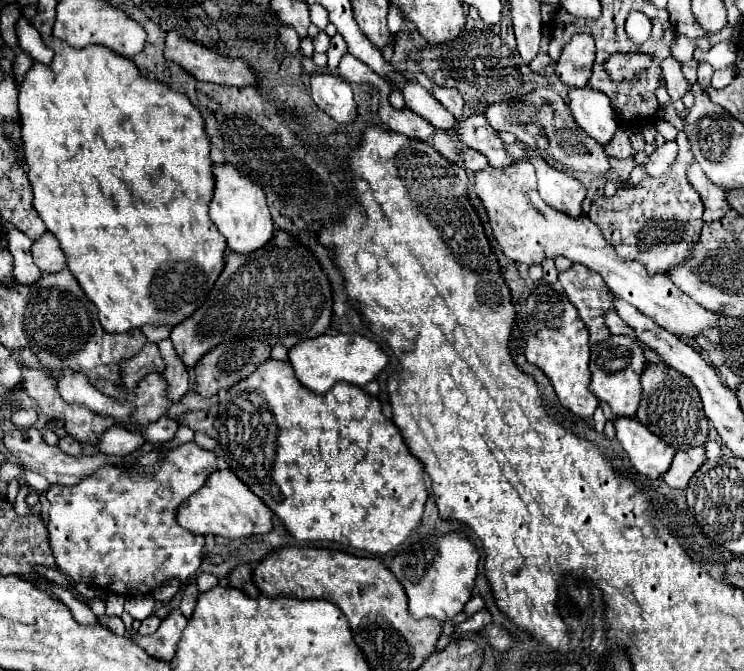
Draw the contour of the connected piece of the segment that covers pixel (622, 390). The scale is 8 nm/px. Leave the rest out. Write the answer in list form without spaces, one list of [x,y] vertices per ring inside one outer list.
[[[610,335],[606,341],[592,345],[590,351],[592,351],[590,391],[598,397],[598,401],[604,401],[610,405],[614,417],[636,417],[640,395],[642,395],[640,375],[644,371],[644,365],[648,365],[644,351],[626,335]]]

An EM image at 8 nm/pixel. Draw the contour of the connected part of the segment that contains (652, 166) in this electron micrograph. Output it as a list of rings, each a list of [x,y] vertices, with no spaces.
[[[668,141],[666,145],[658,147],[652,155],[650,155],[650,161],[644,165],[648,175],[650,177],[658,177],[658,175],[664,175],[664,171],[668,171],[668,167],[672,167],[672,163],[676,161],[676,155],[678,155],[678,145],[676,141]]]

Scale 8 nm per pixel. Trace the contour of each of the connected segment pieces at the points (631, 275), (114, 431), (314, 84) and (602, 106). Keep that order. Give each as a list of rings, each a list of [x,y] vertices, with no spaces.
[[[526,159],[514,161],[512,167],[488,167],[484,171],[478,171],[476,193],[488,211],[498,247],[508,259],[524,265],[538,265],[544,259],[564,255],[572,263],[582,263],[588,269],[598,271],[614,295],[634,305],[644,315],[654,319],[654,323],[680,339],[694,341],[696,337],[704,335],[706,329],[720,329],[720,313],[708,311],[694,303],[668,279],[668,275],[648,275],[644,265],[618,257],[616,251],[608,247],[600,229],[588,217],[572,219],[560,211],[550,209],[538,195],[536,173],[532,163],[528,163]]]
[[[110,427],[100,439],[96,441],[96,451],[104,455],[128,455],[136,451],[144,443],[142,435],[134,431],[126,431],[122,427]]]
[[[312,73],[310,95],[314,103],[338,123],[348,123],[356,117],[356,101],[352,97],[352,89],[342,77],[334,73]]]
[[[572,87],[568,93],[568,107],[572,109],[576,123],[600,143],[608,143],[618,129],[610,99],[600,91],[590,87]]]

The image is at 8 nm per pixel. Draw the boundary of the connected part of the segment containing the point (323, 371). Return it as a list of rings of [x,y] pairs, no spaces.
[[[320,335],[316,339],[308,339],[298,343],[288,351],[290,365],[294,369],[296,379],[314,393],[326,393],[338,381],[346,381],[352,385],[366,385],[372,381],[388,363],[388,357],[378,347],[378,343],[370,341],[362,335]]]

